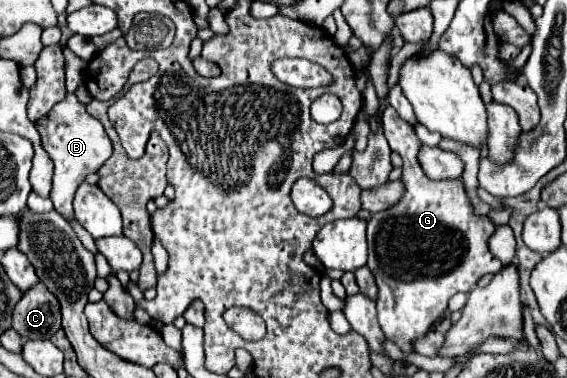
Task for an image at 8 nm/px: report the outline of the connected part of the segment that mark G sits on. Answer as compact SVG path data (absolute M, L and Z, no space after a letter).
M390 105L382 113L382 123L390 149L400 153L404 161L402 181L406 193L394 207L370 217L368 269L378 283L380 327L386 339L408 353L412 343L422 339L432 323L442 317L452 295L470 291L482 275L500 271L502 261L488 251L488 237L496 227L488 215L476 215L462 181L432 181L424 175L418 161L422 143L414 127L398 117Z

